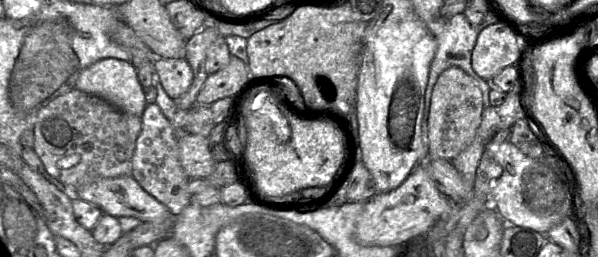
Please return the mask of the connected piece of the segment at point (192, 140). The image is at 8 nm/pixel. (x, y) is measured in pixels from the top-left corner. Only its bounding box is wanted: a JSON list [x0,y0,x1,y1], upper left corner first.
[178,134,216,178]

